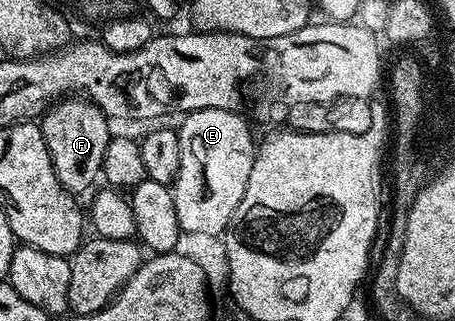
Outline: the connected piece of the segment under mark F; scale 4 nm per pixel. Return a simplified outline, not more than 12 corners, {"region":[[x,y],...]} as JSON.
{"region":[[82,96],[43,115],[53,172],[70,194],[100,181],[113,137]]}

